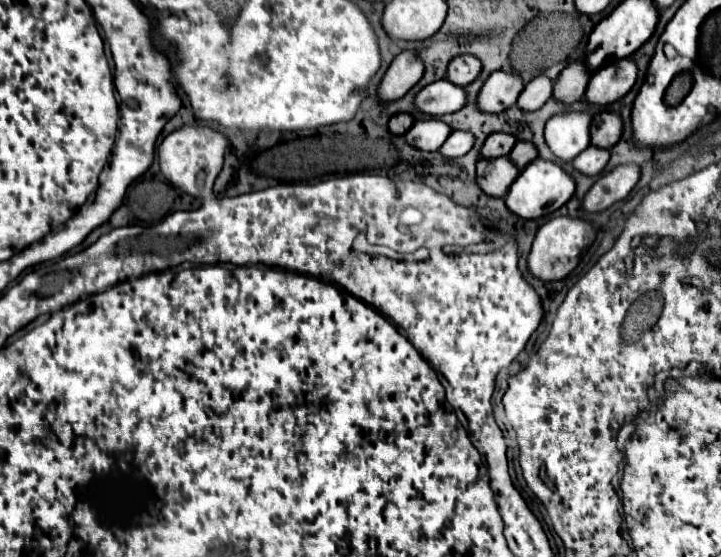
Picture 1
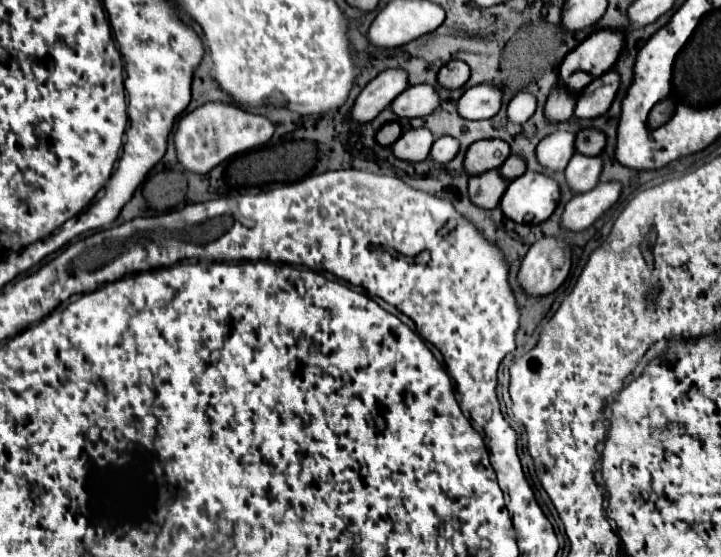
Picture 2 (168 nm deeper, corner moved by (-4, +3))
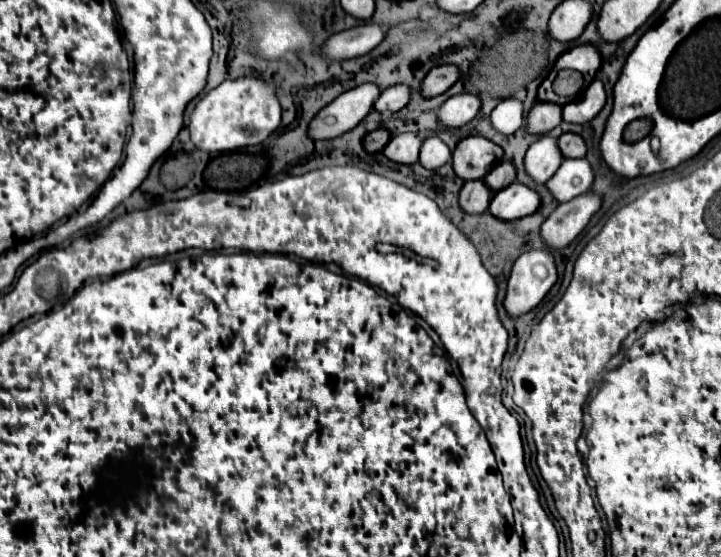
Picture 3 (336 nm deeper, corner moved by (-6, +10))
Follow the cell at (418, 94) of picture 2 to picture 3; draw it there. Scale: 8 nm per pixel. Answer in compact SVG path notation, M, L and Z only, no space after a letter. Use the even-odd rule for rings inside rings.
M394 85L382 91L382 95L378 97L374 109L376 111L400 111L404 109L412 99L412 89L408 85Z

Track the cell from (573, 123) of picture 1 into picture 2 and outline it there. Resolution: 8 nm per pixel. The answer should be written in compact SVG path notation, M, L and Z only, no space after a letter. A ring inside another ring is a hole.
M554 132L546 136L536 146L536 158L538 162L548 170L564 170L568 160L574 156L574 134L570 132Z

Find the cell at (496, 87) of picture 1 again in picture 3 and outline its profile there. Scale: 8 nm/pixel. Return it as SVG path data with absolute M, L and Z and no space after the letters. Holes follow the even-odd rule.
M460 93L460 95L454 95L450 97L438 111L438 117L442 121L442 125L448 125L448 127L460 127L468 121L472 121L478 111L482 107L482 101L478 95L474 93Z

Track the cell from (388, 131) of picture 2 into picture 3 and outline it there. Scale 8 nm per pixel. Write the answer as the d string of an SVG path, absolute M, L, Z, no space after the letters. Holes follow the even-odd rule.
M378 127L378 129L370 131L370 133L364 137L364 147L366 147L366 151L376 153L376 151L382 151L382 149L386 147L388 141L390 141L390 133L388 133L388 129Z

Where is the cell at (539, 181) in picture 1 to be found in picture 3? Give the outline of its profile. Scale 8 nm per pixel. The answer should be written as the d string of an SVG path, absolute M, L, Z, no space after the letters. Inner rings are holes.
M512 183L494 193L488 211L504 221L514 221L536 213L540 205L542 205L542 197L538 195L536 189L524 183Z

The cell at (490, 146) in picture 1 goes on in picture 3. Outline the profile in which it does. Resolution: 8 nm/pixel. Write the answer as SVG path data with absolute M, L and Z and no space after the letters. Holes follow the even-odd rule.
M466 137L458 143L452 155L454 171L460 179L484 179L504 157L500 145L486 137Z

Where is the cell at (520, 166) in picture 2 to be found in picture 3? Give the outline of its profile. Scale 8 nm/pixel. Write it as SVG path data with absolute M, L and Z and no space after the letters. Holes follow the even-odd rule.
M504 159L500 161L500 165L496 165L496 169L492 169L492 173L488 173L488 177L484 177L484 183L494 191L498 191L514 183L514 179L516 179L516 167L512 161Z

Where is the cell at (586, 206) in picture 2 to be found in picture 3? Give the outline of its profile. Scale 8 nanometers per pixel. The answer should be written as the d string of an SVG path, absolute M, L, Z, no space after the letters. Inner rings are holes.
M594 191L578 195L566 203L560 203L552 215L542 225L542 239L554 247L562 249L576 239L588 225L592 215L602 207L602 197Z

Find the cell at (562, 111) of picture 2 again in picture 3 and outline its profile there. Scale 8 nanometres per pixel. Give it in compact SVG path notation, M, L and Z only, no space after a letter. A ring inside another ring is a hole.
M538 101L532 111L528 113L528 133L536 133L536 135L546 135L550 133L554 127L558 127L562 123L562 105L556 103L544 103Z

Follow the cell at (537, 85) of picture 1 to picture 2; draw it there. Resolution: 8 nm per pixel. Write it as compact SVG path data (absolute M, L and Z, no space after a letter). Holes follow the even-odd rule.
M518 92L506 110L506 118L512 124L524 124L536 110L536 98L530 92Z

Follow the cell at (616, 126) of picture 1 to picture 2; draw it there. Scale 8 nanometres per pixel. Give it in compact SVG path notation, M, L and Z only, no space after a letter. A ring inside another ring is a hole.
M594 128L590 130L580 130L576 134L576 142L574 142L574 148L576 152L582 152L584 156L598 156L602 152L606 144L606 136Z

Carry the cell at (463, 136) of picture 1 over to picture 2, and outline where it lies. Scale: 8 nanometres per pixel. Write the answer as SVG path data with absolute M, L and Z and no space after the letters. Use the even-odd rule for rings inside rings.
M442 136L442 138L434 140L432 150L430 150L430 158L438 164L446 164L456 156L458 148L460 148L458 140L454 140L452 136Z

